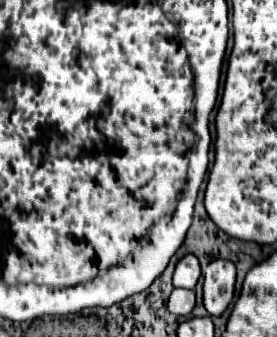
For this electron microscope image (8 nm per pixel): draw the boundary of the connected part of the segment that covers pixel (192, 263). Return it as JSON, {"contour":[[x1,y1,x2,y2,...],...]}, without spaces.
{"contour":[[187,254,187,256,183,256,183,258,177,262,177,266,175,266,173,286,175,286,175,288,195,288,199,276,201,276,199,260,197,260,193,254]]}

